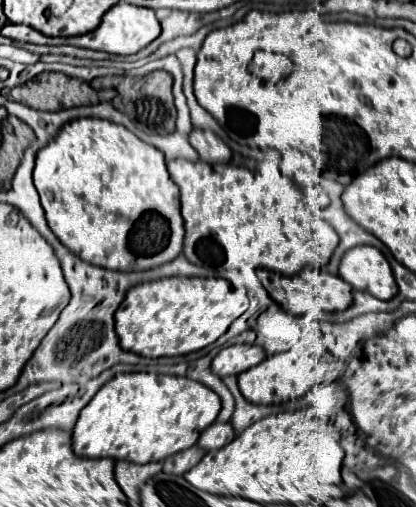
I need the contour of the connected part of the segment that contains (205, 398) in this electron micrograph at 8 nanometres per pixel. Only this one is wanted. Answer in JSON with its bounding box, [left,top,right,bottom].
[72,373,220,463]

